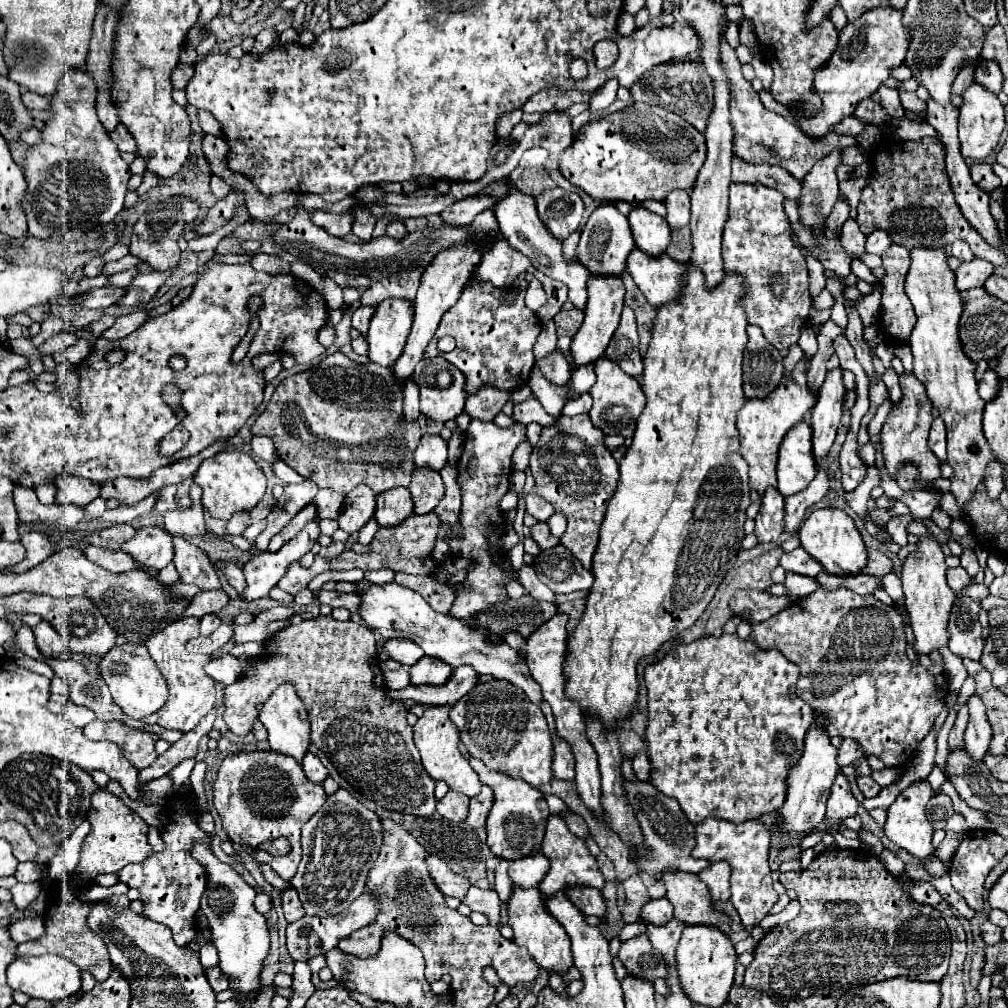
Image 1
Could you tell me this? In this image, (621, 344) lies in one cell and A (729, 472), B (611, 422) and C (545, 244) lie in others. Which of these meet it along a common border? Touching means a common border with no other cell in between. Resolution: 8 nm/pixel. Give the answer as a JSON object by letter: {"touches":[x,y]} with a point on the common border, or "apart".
{"A":{"touches":[642,367]},"B":{"touches":[620,367]},"C":"apart"}

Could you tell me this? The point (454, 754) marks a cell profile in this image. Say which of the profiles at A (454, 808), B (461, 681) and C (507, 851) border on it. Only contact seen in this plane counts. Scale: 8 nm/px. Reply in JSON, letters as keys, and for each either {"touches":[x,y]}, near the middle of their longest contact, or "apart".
{"A":{"touches":[461,793]},"B":{"touches":[437,706]},"C":{"touches":[475,771]}}

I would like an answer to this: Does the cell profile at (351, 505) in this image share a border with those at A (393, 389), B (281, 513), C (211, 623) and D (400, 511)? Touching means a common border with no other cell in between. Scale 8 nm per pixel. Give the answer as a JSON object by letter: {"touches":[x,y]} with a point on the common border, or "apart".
{"A":{"touches":[363,484]},"B":"apart","C":"apart","D":{"touches":[375,505]}}

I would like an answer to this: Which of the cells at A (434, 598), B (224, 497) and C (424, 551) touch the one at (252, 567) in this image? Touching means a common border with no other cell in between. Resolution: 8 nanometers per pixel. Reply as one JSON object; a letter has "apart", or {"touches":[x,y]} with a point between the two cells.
{"A":"apart","B":"apart","C":{"touches":[285,572]}}

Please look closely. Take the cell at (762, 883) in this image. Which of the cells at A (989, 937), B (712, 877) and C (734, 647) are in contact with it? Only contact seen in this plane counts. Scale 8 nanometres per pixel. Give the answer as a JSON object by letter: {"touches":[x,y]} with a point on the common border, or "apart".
{"A":"apart","B":{"touches":[730,874]},"C":{"touches":[729,820]}}

